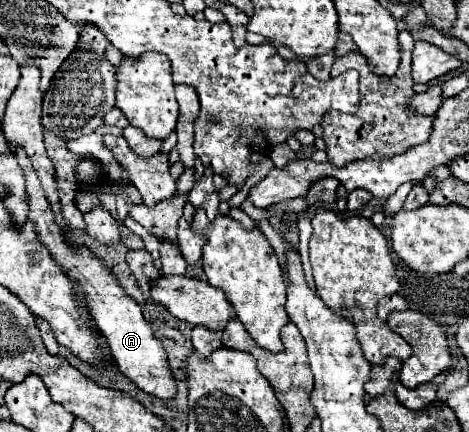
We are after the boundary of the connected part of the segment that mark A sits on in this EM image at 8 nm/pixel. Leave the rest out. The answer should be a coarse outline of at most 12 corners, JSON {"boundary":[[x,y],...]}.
{"boundary":[[36,172],[28,218],[56,266],[84,292],[120,372],[176,398],[162,344],[140,304],[94,252],[68,242]]}

